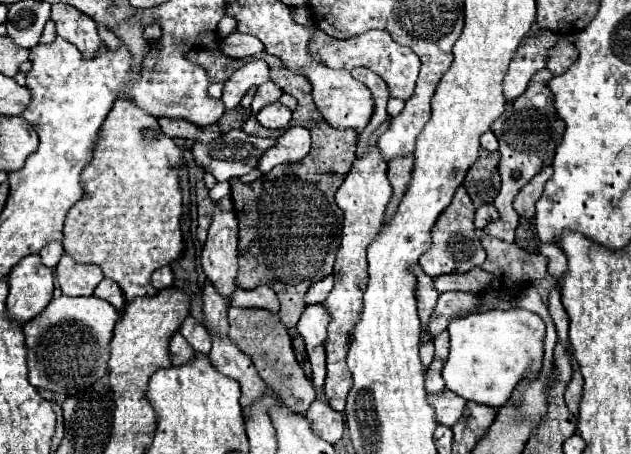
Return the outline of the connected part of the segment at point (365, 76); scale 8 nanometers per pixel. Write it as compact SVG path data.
M357 67L351 71L351 75L361 81L375 97L375 115L371 119L371 123L367 125L367 129L359 135L359 143L357 143L357 157L365 155L365 147L367 147L367 137L375 131L375 127L379 127L379 123L383 123L389 113L387 113L387 101L389 101L389 89L387 89L387 83L373 71L365 69L365 67Z

